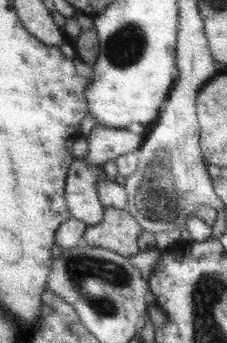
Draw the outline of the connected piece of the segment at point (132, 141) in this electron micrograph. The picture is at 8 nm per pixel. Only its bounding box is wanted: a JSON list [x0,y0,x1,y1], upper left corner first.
[83,123,144,166]

